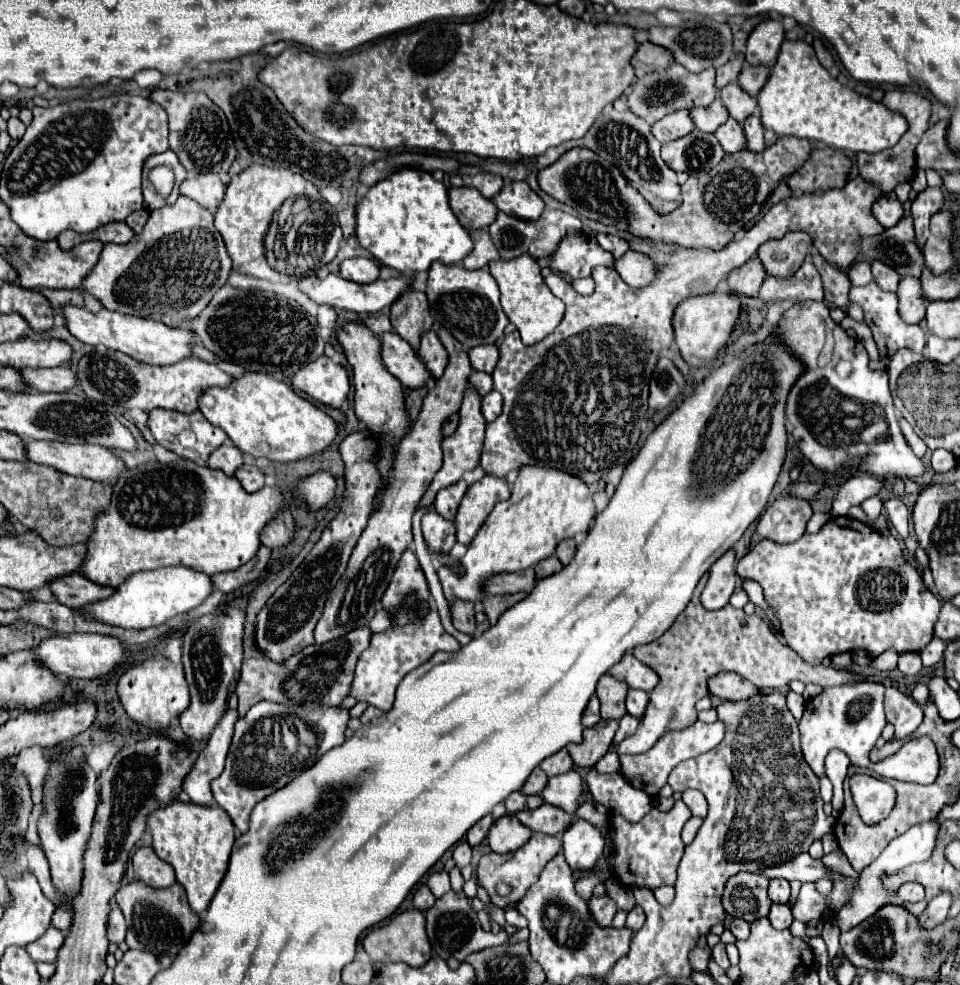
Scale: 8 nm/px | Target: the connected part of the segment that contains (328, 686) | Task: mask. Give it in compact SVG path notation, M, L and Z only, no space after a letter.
M365 626L365 628L355 628L347 636L331 640L327 644L307 646L305 650L293 654L281 664L265 656L245 660L235 690L239 698L239 716L261 700L299 706L303 710L315 710L317 706L339 706L351 688L355 664L361 652L367 650L369 638L371 638L371 630Z

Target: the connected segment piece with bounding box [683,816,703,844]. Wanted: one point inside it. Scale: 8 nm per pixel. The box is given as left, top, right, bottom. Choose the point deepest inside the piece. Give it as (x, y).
(692, 826)

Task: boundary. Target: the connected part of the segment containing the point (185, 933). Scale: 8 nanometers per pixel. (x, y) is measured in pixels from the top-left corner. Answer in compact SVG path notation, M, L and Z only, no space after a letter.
M133 880L127 886L119 888L115 900L127 920L125 942L129 948L139 948L151 954L165 954L169 958L175 958L177 952L199 928L199 916L189 908L187 894L181 884L173 884L169 888L151 888L141 880Z

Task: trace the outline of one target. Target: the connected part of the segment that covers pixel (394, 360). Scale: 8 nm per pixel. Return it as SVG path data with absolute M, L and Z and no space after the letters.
M385 332L381 340L381 356L387 366L387 370L405 386L411 390L419 390L427 386L433 376L429 376L427 366L419 360L419 356L413 352L409 342L405 342L395 332Z

